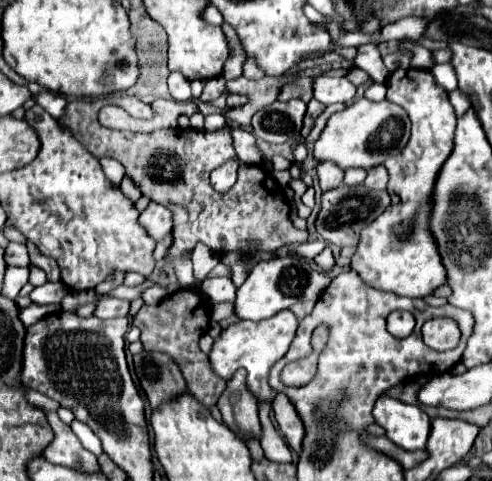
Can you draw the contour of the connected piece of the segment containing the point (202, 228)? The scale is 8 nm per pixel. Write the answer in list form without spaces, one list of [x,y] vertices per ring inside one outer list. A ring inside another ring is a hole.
[[[99,98],[99,100],[71,100],[65,106],[65,114],[59,118],[59,124],[75,134],[75,138],[95,156],[95,158],[115,158],[125,166],[125,174],[135,182],[135,186],[141,190],[143,196],[147,196],[153,202],[159,202],[167,206],[173,212],[173,243],[170,247],[170,254],[173,257],[181,256],[189,252],[192,253],[197,242],[207,244],[215,254],[220,256],[225,252],[247,252],[247,250],[259,250],[259,252],[275,252],[281,246],[289,244],[299,244],[307,242],[307,230],[297,230],[291,220],[289,220],[289,202],[283,196],[283,190],[277,186],[277,182],[259,166],[241,166],[239,168],[239,178],[235,186],[219,194],[211,188],[209,184],[209,174],[213,168],[223,164],[227,158],[235,156],[233,150],[233,140],[227,128],[219,132],[205,132],[205,130],[195,130],[195,128],[175,128],[175,130],[157,130],[153,134],[137,134],[137,132],[119,132],[119,130],[109,130],[103,128],[97,120],[99,110],[107,104],[109,100]]]

